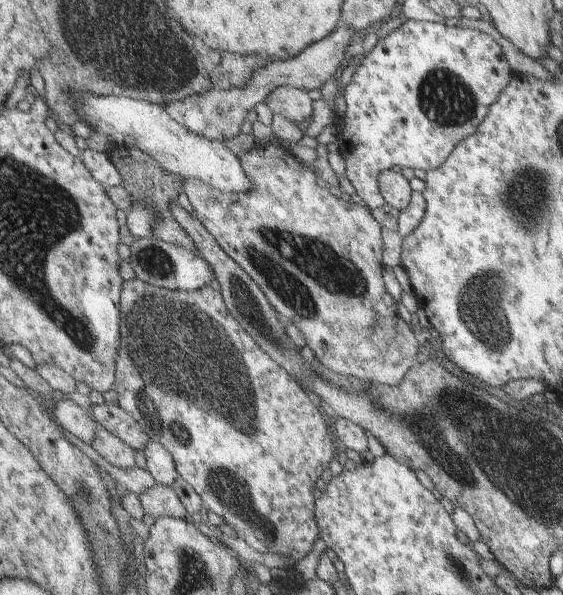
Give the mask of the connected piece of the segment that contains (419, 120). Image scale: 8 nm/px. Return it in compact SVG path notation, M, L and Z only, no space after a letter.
M406 19L379 39L343 90L347 107L344 119L339 123L333 117L331 125L346 162L345 174L365 205L374 210L386 204L377 182L379 175L394 164L408 164L424 171L440 166L458 141L477 131L514 73L510 62L506 62L506 54L502 54L502 42L476 28Z

